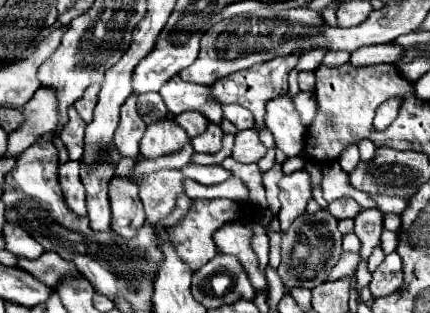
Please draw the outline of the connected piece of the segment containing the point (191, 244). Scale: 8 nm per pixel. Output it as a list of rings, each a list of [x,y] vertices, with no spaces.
[[[195,199],[189,213],[185,215],[185,219],[181,223],[177,223],[175,227],[169,227],[169,235],[171,239],[175,239],[175,247],[179,251],[179,257],[189,263],[189,267],[193,271],[197,271],[199,267],[203,267],[203,263],[207,263],[209,259],[213,259],[213,255],[217,253],[217,247],[213,243],[213,231],[219,229],[221,225],[235,221],[241,217],[241,203],[237,201],[229,201],[229,199]]]

